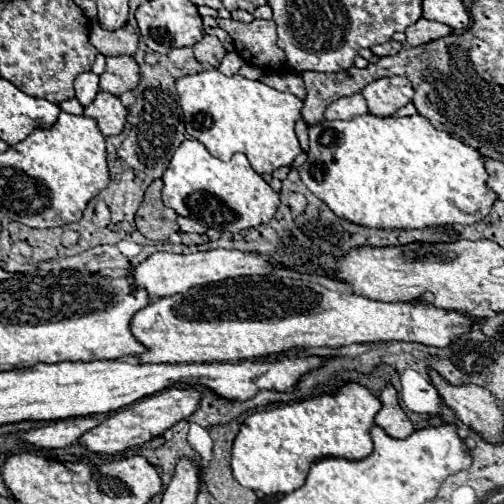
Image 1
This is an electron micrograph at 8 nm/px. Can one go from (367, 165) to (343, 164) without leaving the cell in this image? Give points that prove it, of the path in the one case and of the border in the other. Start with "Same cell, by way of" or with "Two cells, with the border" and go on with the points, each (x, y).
Same cell, by way of (355, 169)

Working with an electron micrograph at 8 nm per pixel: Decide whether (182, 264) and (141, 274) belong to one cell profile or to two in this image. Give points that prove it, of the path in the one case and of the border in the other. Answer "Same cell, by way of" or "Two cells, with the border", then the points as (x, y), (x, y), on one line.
Same cell, by way of (161, 261)

